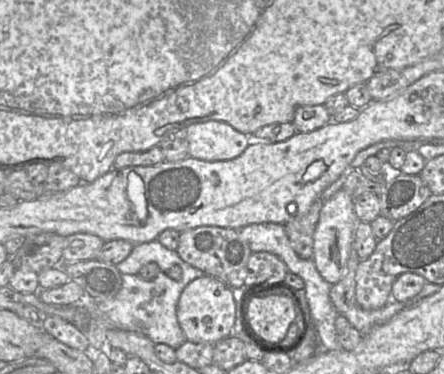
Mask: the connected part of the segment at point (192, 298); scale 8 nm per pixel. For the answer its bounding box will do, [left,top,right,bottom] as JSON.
[177,274,235,344]

